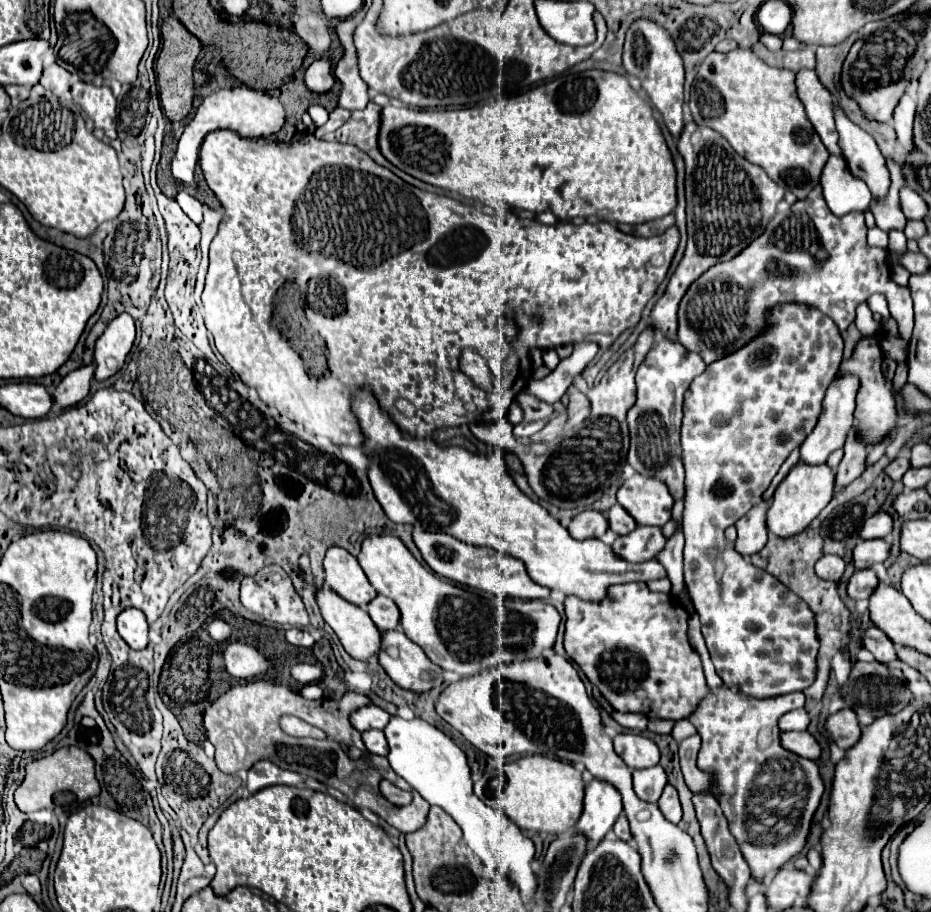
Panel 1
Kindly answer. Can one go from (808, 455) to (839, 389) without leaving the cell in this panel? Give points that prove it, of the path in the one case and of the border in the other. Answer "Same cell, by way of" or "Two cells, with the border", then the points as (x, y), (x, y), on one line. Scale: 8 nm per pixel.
Same cell, by way of (826, 421)

